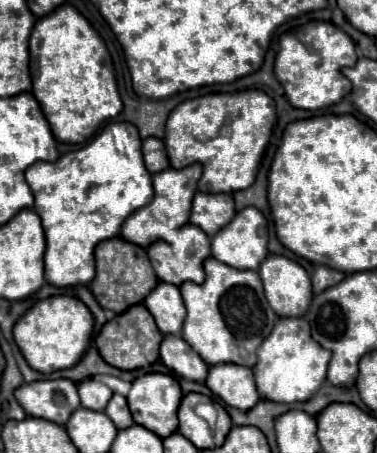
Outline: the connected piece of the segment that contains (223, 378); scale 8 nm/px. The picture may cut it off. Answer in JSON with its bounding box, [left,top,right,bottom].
[205,365,261,409]

